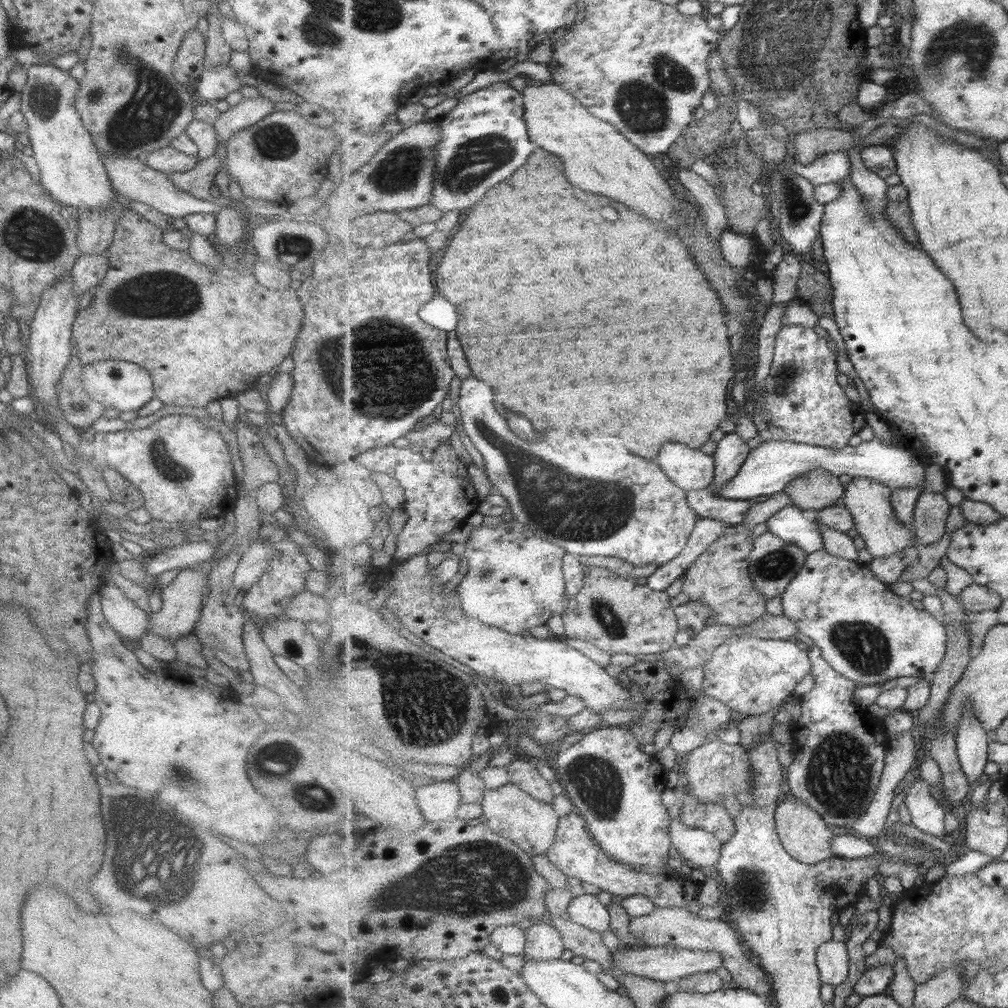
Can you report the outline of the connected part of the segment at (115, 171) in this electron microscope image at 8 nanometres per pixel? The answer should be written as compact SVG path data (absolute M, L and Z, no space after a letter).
M100 154L100 160L116 193L123 195L125 199L147 204L168 218L185 217L187 214L216 214L225 206L221 201L206 202L178 190L170 182L168 175L149 168L136 158L116 158Z

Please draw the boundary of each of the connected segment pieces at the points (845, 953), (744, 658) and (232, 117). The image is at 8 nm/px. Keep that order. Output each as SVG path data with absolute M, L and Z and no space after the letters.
M829 940L817 950L817 964L825 984L843 984L850 976L850 954L847 940Z
M755 636L748 638L734 638L719 646L704 665L705 679L704 692L709 697L715 697L723 701L731 710L745 714L745 716L755 716L756 714L767 714L775 706L779 706L787 700L789 694L794 695L797 684L803 682L803 678L811 672L811 660L805 650L801 650L795 640L762 640Z
M264 97L241 99L239 103L230 106L220 114L219 121L212 125L215 129L216 138L219 141L228 141L231 134L251 127L263 116L271 114L275 110L275 103Z

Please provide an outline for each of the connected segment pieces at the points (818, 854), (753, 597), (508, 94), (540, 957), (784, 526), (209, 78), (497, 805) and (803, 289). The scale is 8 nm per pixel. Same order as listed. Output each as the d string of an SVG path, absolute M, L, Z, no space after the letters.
M787 795L779 803L776 810L776 827L783 846L795 860L803 861L805 864L819 864L823 860L835 857L831 840L835 834L829 830L826 820L809 806L799 806L795 800Z
M739 525L727 528L685 574L681 591L689 594L691 601L701 602L713 609L712 618L719 625L751 627L767 614L768 598L757 589L751 578L750 558L756 542L751 534L751 530Z
M509 81L491 83L469 95L458 99L456 106L437 120L442 127L442 142L436 147L438 170L435 171L434 200L431 205L439 207L445 214L453 210L463 212L475 206L495 184L511 178L521 168L538 145L531 141L525 120L525 93L515 90Z
M533 921L524 926L527 937L524 952L526 958L533 958L535 962L545 962L545 960L559 960L563 956L566 944L562 933L553 924Z
M797 505L783 507L766 522L767 530L787 542L800 546L807 553L817 552L825 546L823 533L811 514Z
M229 66L203 68L199 78L194 94L210 103L224 99L229 92L241 88L241 82L237 80L237 71Z
M510 782L498 789L487 788L482 805L483 814L488 819L487 824L491 829L501 836L515 841L515 844L527 853L545 855L553 846L559 830L560 816L555 812L552 804L533 798Z
M802 258L801 262L803 270L799 279L797 297L811 306L820 319L825 316L834 318L832 286L827 277L829 274L823 274L821 270L817 270L815 262L810 259Z

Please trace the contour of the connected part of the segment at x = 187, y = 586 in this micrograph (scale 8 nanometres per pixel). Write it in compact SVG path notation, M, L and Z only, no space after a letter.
M183 568L177 572L175 578L159 591L162 600L161 609L150 615L146 627L147 635L175 641L189 635L195 627L200 616L203 589L208 586L207 574L198 568Z

